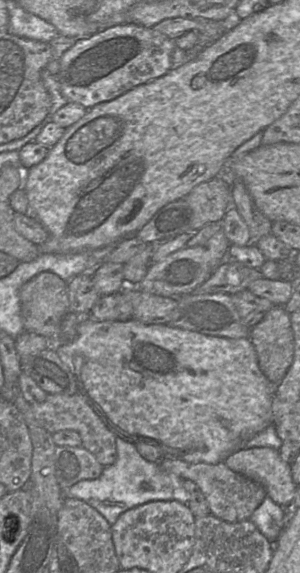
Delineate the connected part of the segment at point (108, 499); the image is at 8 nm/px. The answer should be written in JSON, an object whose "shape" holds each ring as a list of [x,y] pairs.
{"shape":[[[116,438],[117,460],[105,467],[101,476],[93,480],[82,480],[72,485],[64,496],[82,500],[98,511],[112,526],[119,516],[137,506],[153,501],[178,501],[188,504],[189,493],[183,486],[184,479],[165,472],[161,460],[150,462],[144,459],[135,444]]]}

